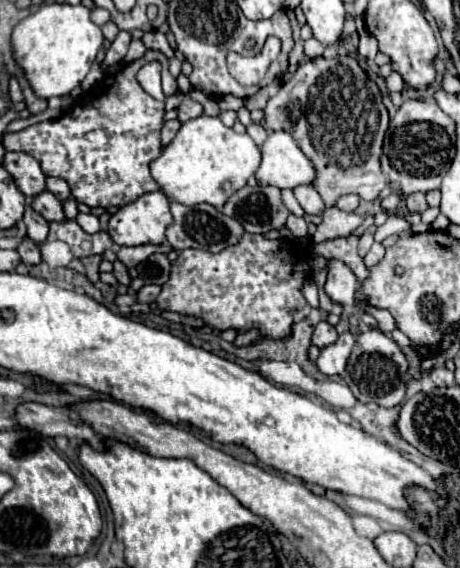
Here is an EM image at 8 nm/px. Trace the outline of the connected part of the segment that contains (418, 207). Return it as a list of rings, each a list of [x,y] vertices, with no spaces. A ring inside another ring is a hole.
[[[414,192],[406,198],[406,204],[408,204],[408,210],[410,212],[424,212],[428,208],[426,204],[426,194],[424,192]]]

